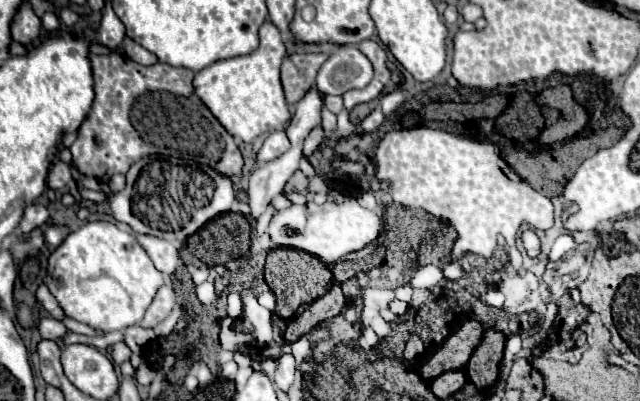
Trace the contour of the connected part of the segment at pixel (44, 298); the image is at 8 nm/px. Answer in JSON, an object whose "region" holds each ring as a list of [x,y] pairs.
{"region":[[[40,284],[40,288],[36,290],[36,298],[38,298],[38,302],[50,312],[50,316],[54,316],[54,318],[58,318],[58,320],[64,318],[62,308],[58,308],[58,302],[54,300],[54,296],[52,296],[50,290],[46,288],[46,284]]]}

